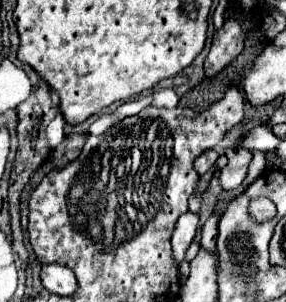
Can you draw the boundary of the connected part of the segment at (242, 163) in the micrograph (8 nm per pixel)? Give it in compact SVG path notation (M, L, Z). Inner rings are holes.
M229 147L225 151L227 165L219 173L219 181L223 189L237 189L247 175L247 167L251 163L251 151L243 147Z

